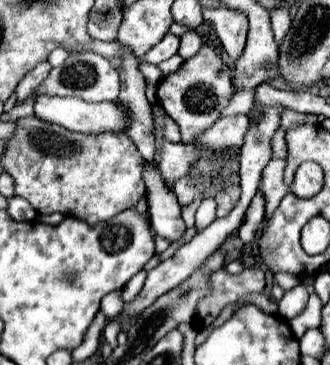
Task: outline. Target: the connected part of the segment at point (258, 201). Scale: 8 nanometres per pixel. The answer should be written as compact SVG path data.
M257 192L255 198L251 200L247 212L245 212L245 220L241 224L241 228L237 230L239 238L243 240L243 244L249 244L253 242L257 230L261 228L261 222L263 222L263 208L265 208L265 200L263 200L263 194Z

